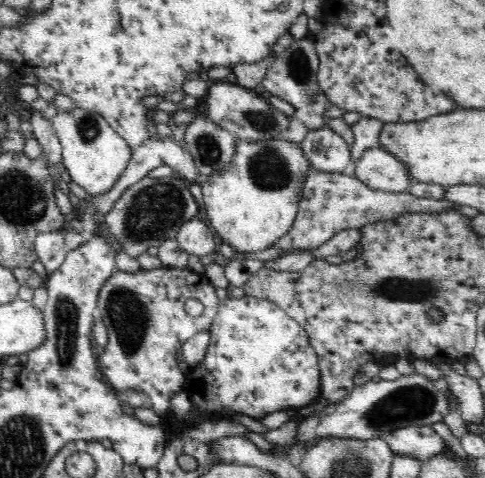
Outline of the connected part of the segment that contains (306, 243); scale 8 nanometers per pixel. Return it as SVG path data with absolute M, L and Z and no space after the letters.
M313 169L304 178L298 215L292 224L292 228L274 245L284 254L309 251L324 244L340 231L359 229L361 226L374 222L391 220L393 217L406 212L442 213L455 211L453 204L448 199L416 197L405 192L384 192L366 186L358 177Z

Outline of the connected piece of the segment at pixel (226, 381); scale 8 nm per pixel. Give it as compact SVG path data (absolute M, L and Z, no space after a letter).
M245 295L242 298L220 298L218 312L209 326L210 344L204 360L186 372L184 392L187 392L194 409L210 420L221 420L230 413L240 413L254 420L276 410L310 405L322 396L319 362L306 334L287 312L269 300Z

